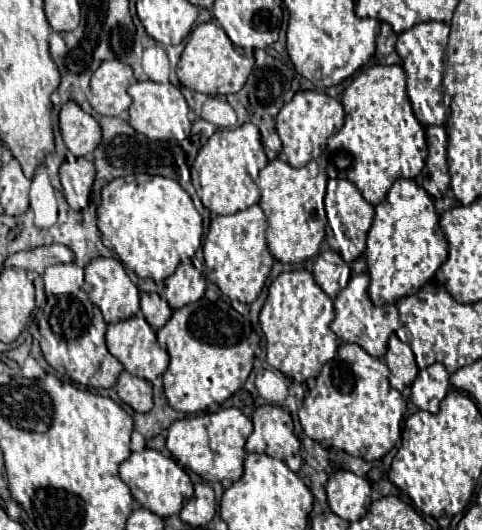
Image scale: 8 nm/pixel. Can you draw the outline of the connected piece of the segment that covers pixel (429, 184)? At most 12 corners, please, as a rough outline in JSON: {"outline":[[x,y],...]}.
{"outline":[[445,127],[425,129],[429,155],[415,179],[433,199],[449,189]]}

